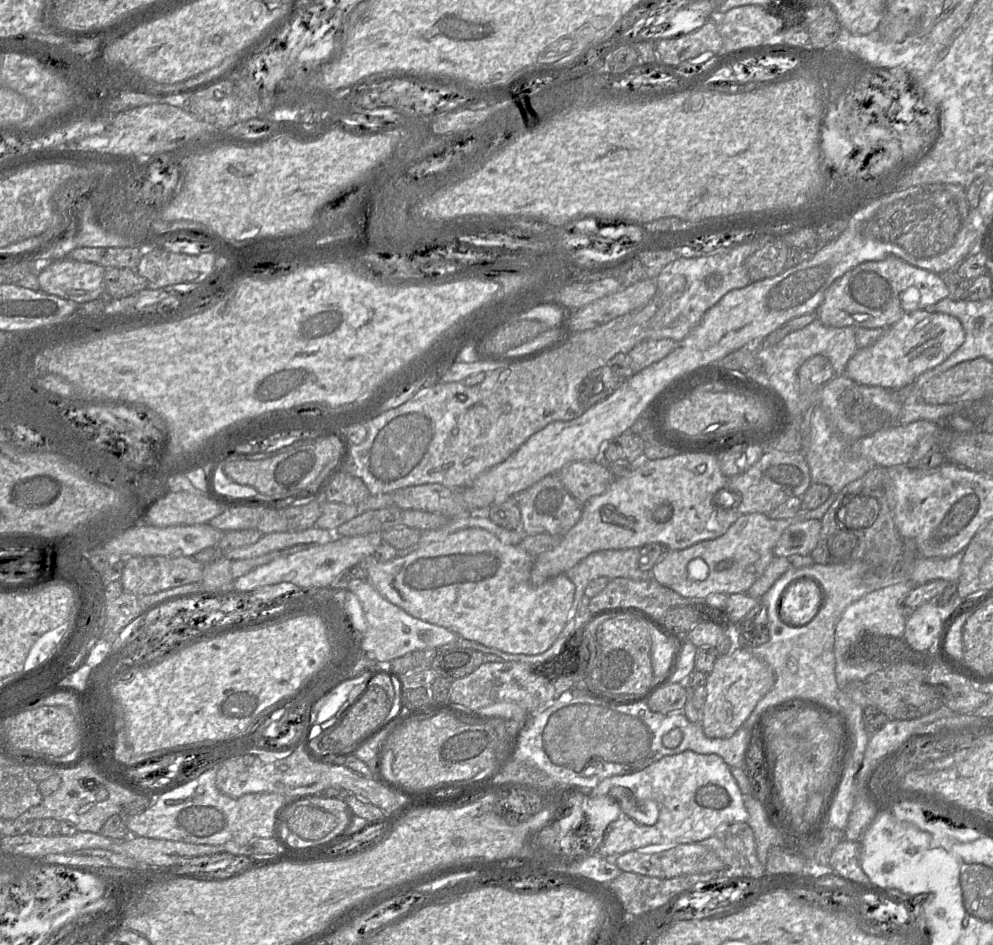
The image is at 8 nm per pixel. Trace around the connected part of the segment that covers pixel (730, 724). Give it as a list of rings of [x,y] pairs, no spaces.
[[[745,649],[719,657],[705,684],[707,697],[701,712],[701,725],[708,738],[729,738],[749,718],[757,703],[772,689],[775,675],[761,659]]]

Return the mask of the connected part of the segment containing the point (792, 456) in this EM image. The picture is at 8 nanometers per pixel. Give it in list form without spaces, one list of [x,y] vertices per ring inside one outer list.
[[[765,450],[760,460],[744,473],[728,478],[727,488],[740,497],[740,515],[768,514],[791,497],[802,497],[811,486],[810,469],[802,452]]]

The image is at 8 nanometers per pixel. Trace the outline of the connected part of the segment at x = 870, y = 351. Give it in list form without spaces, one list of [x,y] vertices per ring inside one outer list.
[[[925,309],[914,310],[904,315],[897,323],[895,323],[889,328],[875,328],[875,329],[886,329],[886,330],[884,334],[879,338],[879,340],[875,342],[873,345],[866,348],[859,348],[857,350],[857,352],[848,361],[844,374],[857,384],[865,386],[883,387],[892,391],[899,390],[913,383],[921,374],[925,373],[926,371],[934,369],[936,366],[944,362],[953,352],[955,352],[964,343],[965,340],[964,329],[962,327],[961,322],[957,318],[939,312],[928,312]]]

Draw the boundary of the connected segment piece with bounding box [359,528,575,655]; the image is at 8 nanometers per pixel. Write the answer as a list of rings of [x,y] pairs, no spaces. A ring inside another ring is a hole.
[[[467,528],[405,557],[379,562],[371,555],[359,565],[366,571],[370,584],[409,615],[508,654],[537,655],[547,651],[565,628],[575,585],[566,574],[559,574],[540,586],[533,586],[530,576],[534,561],[535,557],[520,545],[503,544],[481,528]]]

